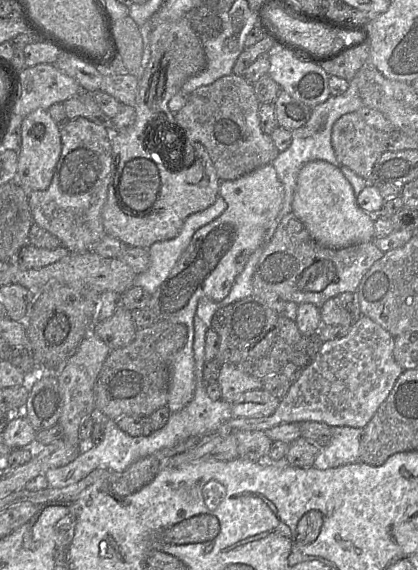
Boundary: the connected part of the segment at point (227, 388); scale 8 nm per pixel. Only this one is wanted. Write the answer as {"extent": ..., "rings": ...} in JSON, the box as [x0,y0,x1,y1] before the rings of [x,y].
{"extent":[218,364,263,404],"rings":[[[235,364],[221,365],[218,383],[222,390],[221,400],[230,404],[242,393],[263,387],[263,380],[245,373]]]}

